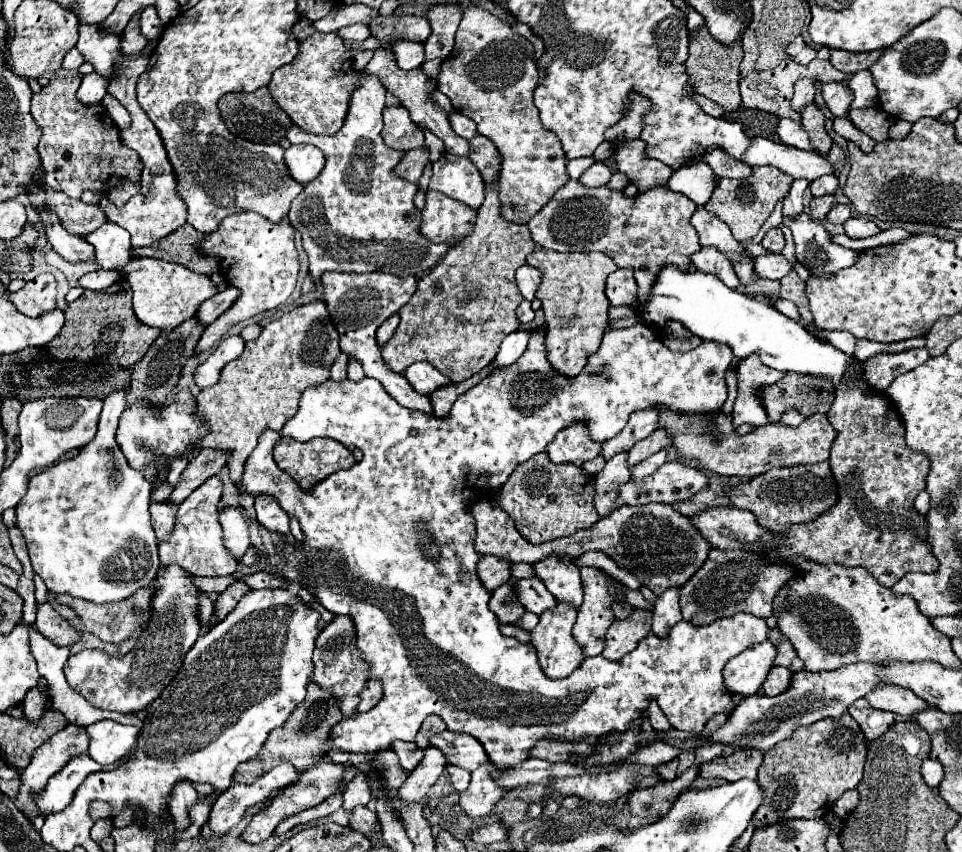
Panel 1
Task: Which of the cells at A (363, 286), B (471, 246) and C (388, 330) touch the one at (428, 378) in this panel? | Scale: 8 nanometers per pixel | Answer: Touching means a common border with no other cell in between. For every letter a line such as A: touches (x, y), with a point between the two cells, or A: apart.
A: touches (413, 387)
B: touches (432, 365)
C: apart

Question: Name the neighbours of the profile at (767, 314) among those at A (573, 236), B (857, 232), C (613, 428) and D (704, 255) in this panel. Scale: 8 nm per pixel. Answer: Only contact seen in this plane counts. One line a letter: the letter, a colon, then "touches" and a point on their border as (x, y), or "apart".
A: touches (657, 274)
B: apart
C: touches (722, 343)
D: touches (717, 278)

